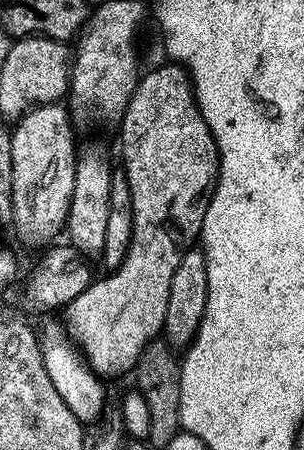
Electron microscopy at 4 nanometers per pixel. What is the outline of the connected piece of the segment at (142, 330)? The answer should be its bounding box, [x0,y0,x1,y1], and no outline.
[64,63,219,377]

